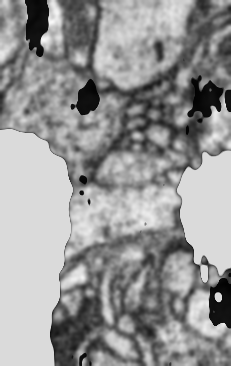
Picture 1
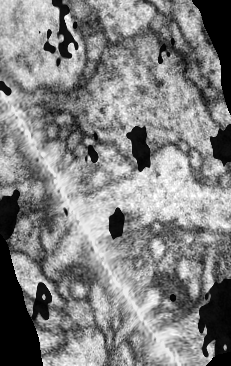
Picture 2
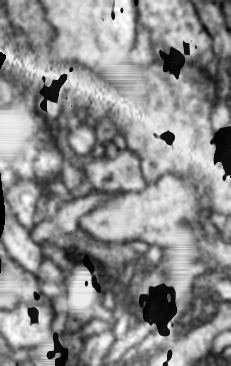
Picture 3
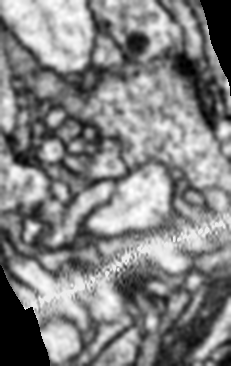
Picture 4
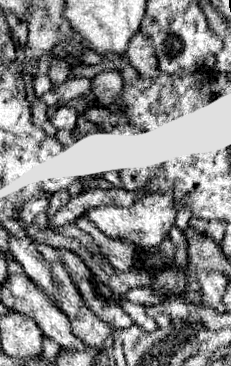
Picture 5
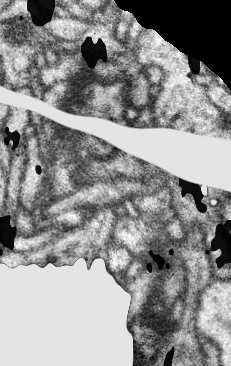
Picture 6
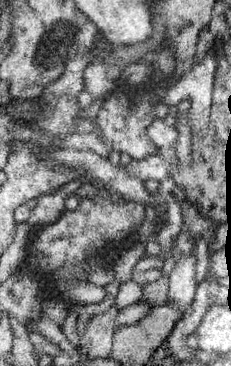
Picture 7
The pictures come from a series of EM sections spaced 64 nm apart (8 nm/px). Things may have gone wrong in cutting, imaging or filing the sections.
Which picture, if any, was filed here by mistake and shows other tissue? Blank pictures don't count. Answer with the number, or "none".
none

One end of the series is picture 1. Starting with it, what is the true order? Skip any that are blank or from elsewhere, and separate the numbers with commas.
1, 2, 3, 4, 5, 6, 7

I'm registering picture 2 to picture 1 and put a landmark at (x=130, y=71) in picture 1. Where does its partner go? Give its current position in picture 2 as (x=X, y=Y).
(x=62, y=81)

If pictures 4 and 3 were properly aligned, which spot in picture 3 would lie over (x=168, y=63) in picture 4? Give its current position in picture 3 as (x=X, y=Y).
(x=190, y=78)

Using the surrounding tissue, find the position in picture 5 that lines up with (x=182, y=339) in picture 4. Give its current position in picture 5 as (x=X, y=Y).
(x=141, y=365)

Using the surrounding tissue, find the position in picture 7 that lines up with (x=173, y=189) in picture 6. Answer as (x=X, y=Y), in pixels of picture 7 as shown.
(x=70, y=141)

